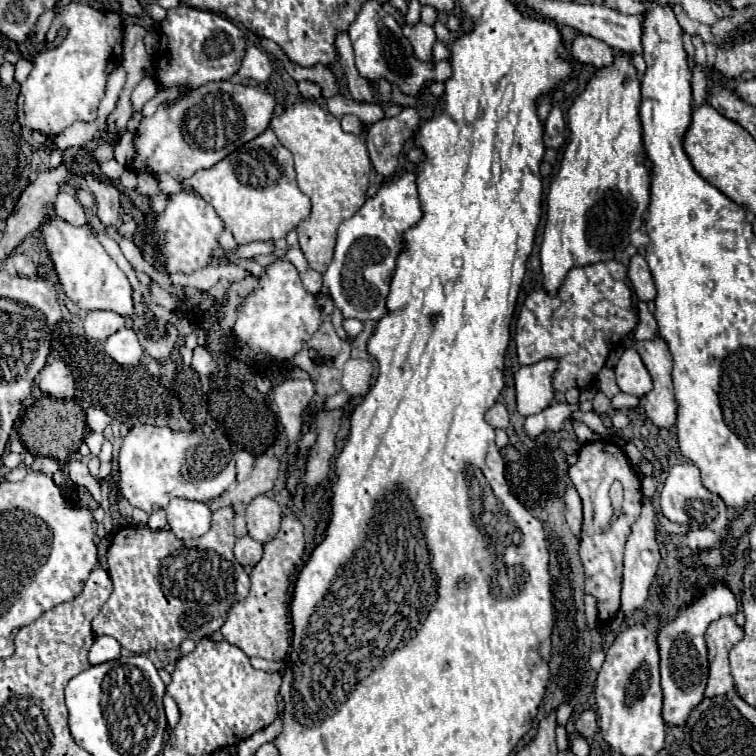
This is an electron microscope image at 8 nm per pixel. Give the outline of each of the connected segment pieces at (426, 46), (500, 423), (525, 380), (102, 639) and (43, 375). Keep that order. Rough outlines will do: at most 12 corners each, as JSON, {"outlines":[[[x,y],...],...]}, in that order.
{"outlines":[[[418,22],[404,26],[404,36],[420,60],[432,56],[434,28]],[[500,402],[488,410],[488,424],[508,428],[508,410]],[[556,362],[522,366],[514,376],[518,412],[534,416],[554,398]],[[96,636],[90,664],[102,664],[120,656],[120,644],[112,636]],[[60,360],[38,374],[38,388],[52,398],[74,398],[74,378]]]}

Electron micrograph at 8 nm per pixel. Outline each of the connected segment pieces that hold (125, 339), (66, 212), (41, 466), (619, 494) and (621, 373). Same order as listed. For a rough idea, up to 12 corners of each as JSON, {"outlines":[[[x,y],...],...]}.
{"outlines":[[[130,328],[104,342],[104,350],[120,366],[136,366],[142,346]],[[66,186],[56,198],[56,216],[75,226],[88,224],[94,236],[84,208],[76,202]],[[36,456],[31,468],[44,473],[55,473],[62,468],[56,460]],[[615,481],[610,489],[610,498],[614,507],[613,519],[622,514],[621,501],[623,489]],[[628,348],[614,370],[622,392],[642,398],[652,390],[640,354]]]}

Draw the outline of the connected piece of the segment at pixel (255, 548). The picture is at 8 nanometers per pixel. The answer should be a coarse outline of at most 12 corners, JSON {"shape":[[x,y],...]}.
{"shape":[[250,536],[236,540],[234,556],[242,566],[262,558],[262,544]]}

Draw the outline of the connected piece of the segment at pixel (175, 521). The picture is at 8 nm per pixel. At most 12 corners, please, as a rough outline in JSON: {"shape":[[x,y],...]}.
{"shape":[[172,498],[166,508],[170,530],[198,538],[210,530],[204,502]]}

